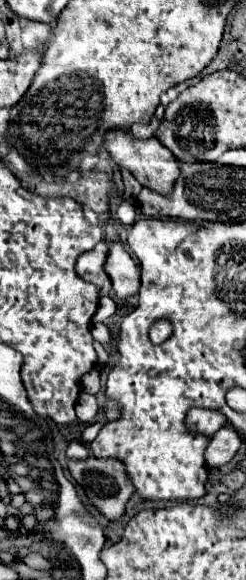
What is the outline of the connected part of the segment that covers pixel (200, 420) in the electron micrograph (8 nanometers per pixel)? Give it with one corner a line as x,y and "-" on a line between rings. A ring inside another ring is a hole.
191,409
185,417
185,425
189,431
201,433
205,437
211,437
215,431
219,431
225,425
225,417
219,411
209,409

